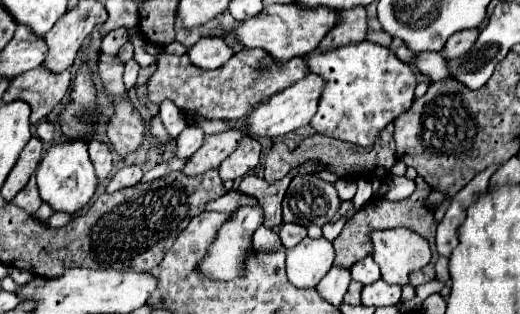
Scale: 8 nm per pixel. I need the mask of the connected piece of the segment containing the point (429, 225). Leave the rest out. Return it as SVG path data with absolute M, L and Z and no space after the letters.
M418 176L418 178L416 178L416 190L414 190L414 194L412 194L410 198L406 198L406 200L390 202L390 200L384 200L384 198L372 198L360 212L356 212L356 214L344 224L340 236L334 240L334 250L336 250L336 260L334 260L334 264L340 266L340 268L348 268L348 266L352 266L354 262L358 262L360 258L370 256L370 252L372 252L372 250L370 250L372 244L370 244L370 238L368 238L370 230L386 230L386 228L406 226L406 228L416 230L418 234L422 234L422 236L430 242L432 251L430 264L424 266L422 270L413 271L409 276L409 284L412 286L420 286L420 284L424 284L424 282L430 282L430 280L436 276L434 264L436 264L438 260L438 253L435 246L435 235L438 222L436 222L436 218L434 218L432 206L426 206L426 204L424 204L426 198L428 198L428 194L430 194L428 182L424 182L424 178Z

